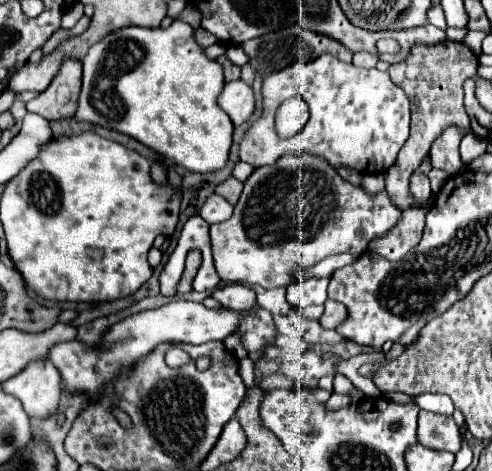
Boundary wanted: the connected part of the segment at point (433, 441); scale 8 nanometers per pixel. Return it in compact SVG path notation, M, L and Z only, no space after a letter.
M420 410L418 416L418 442L434 450L460 448L458 426L452 416Z

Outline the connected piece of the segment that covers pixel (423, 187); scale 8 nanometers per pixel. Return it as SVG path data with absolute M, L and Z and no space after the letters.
M414 174L410 178L410 192L416 200L426 200L430 198L430 180L428 176L422 176L422 174Z

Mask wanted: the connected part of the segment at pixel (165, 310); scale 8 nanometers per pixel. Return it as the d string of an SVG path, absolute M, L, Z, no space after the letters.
M174 300L156 310L146 310L114 324L106 334L104 346L98 350L92 350L78 340L70 340L70 342L54 344L48 352L48 358L62 374L62 382L70 392L84 388L90 394L90 400L96 400L100 392L106 388L106 384L116 376L116 370L120 370L122 366L132 366L136 360L152 352L152 348L156 348L158 344L162 342L204 344L212 340L224 340L226 336L234 334L242 326L248 314L250 310L244 310L244 312L236 312L230 308L210 310L198 302Z

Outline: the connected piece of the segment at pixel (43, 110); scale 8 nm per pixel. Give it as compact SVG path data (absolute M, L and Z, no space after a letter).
M66 58L52 80L52 84L28 102L28 112L36 112L46 120L72 118L78 108L78 94L82 86L80 60Z

